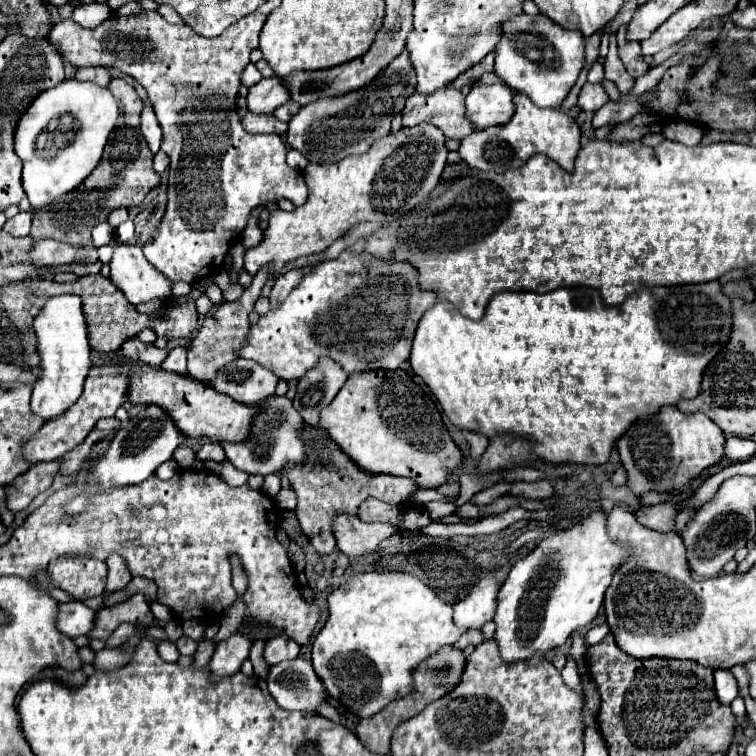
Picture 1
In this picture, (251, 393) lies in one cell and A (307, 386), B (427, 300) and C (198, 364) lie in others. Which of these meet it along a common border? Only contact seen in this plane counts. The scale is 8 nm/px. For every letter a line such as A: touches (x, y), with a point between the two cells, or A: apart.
A: apart
B: touches (260, 364)
C: touches (219, 368)

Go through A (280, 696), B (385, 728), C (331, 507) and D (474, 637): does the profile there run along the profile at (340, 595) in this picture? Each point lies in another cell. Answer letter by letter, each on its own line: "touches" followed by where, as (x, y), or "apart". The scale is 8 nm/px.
A: touches (318, 676)
B: touches (412, 682)
C: apart
D: touches (460, 636)

